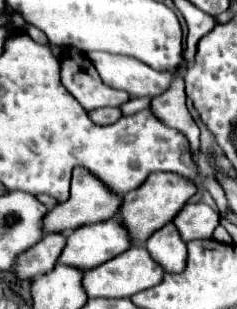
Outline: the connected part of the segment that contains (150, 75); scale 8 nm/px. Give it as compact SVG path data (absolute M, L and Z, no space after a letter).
M91 52L99 76L111 88L125 90L131 96L159 96L171 84L171 72L159 72L129 56L109 52Z

